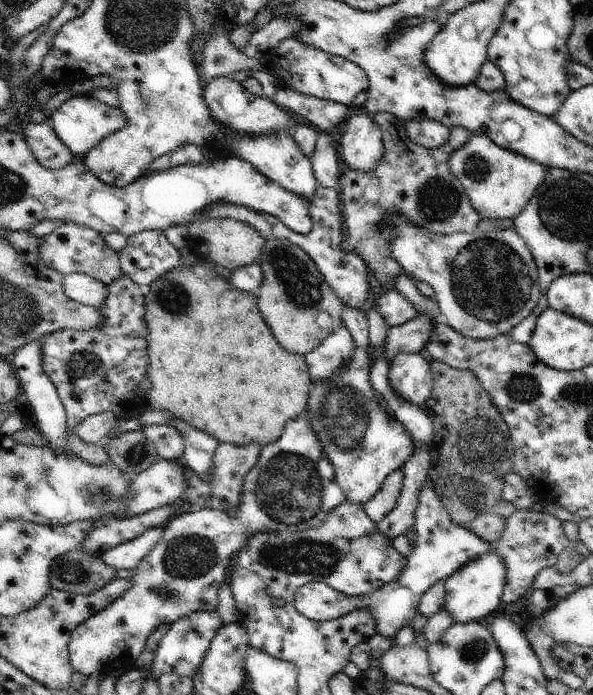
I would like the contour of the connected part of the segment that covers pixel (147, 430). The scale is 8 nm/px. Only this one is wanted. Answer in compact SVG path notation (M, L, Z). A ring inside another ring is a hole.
M144 425L140 428L145 437L155 444L161 460L180 461L185 449L185 438L176 427L168 425Z

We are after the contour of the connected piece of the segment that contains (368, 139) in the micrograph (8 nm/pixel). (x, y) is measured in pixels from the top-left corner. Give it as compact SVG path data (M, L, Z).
M364 109L351 112L341 138L341 158L351 171L372 172L384 156L382 131Z

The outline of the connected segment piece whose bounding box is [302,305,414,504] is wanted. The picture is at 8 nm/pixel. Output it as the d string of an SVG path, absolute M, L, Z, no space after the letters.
M346 305L341 311L341 319L356 345L352 362L331 379L311 384L302 417L311 420L326 456L334 465L335 477L343 488L345 498L364 504L380 490L387 476L404 466L413 455L414 448L407 428L382 411L372 394L369 372L373 356L367 312L360 307Z

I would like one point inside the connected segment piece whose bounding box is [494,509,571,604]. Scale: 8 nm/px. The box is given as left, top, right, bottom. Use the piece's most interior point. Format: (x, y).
(531, 541)

